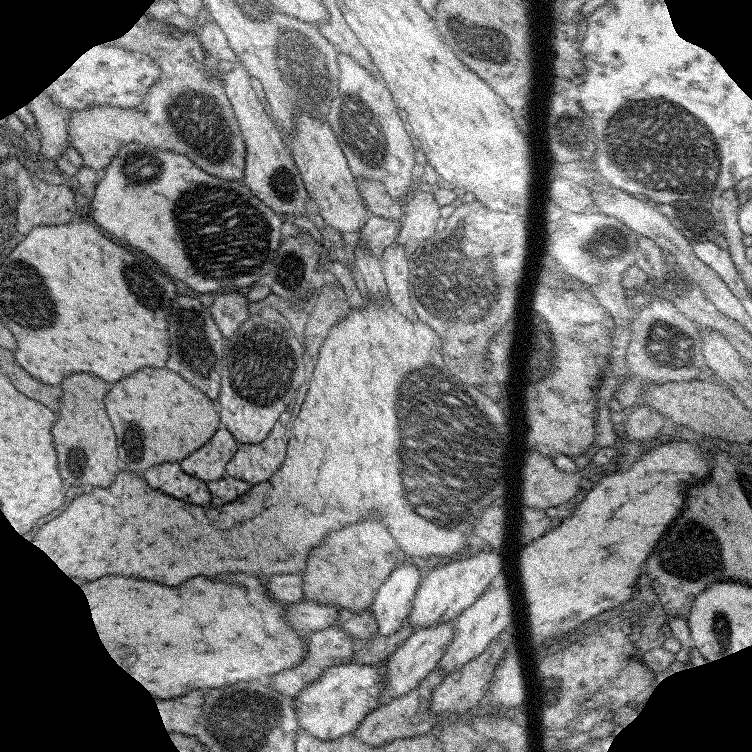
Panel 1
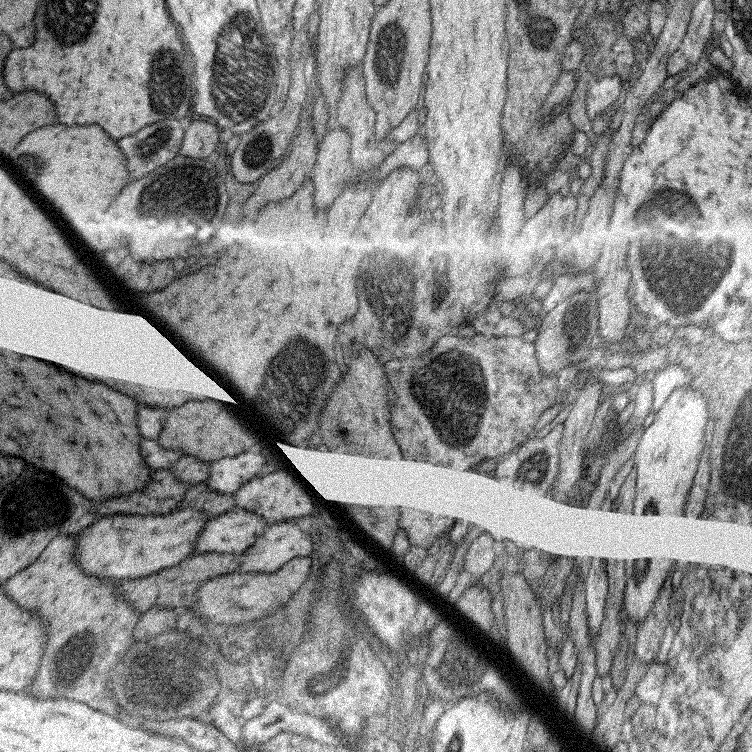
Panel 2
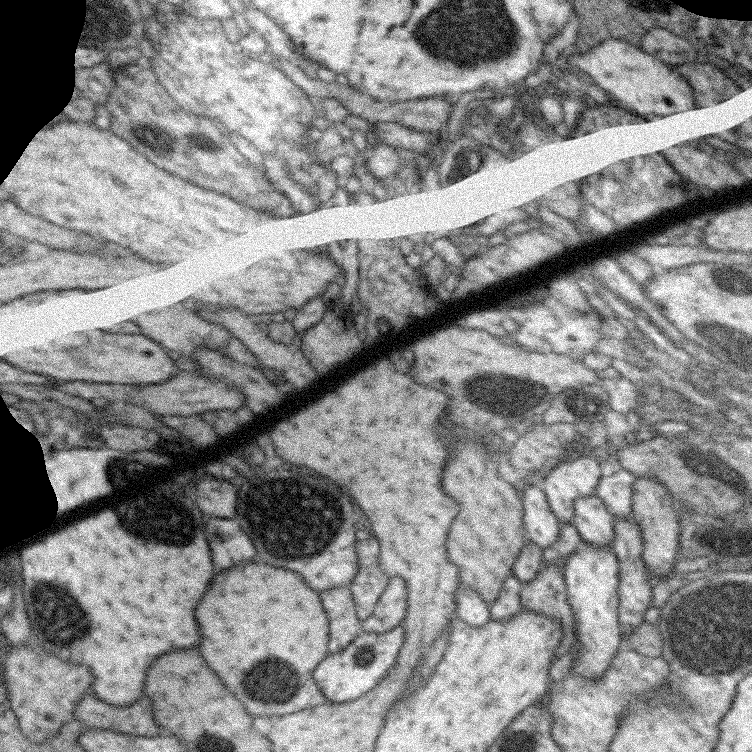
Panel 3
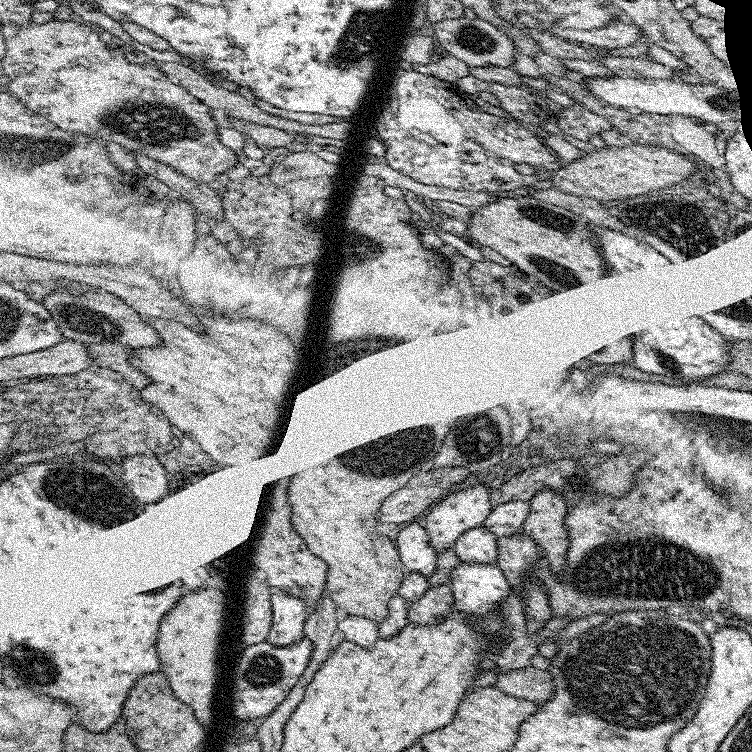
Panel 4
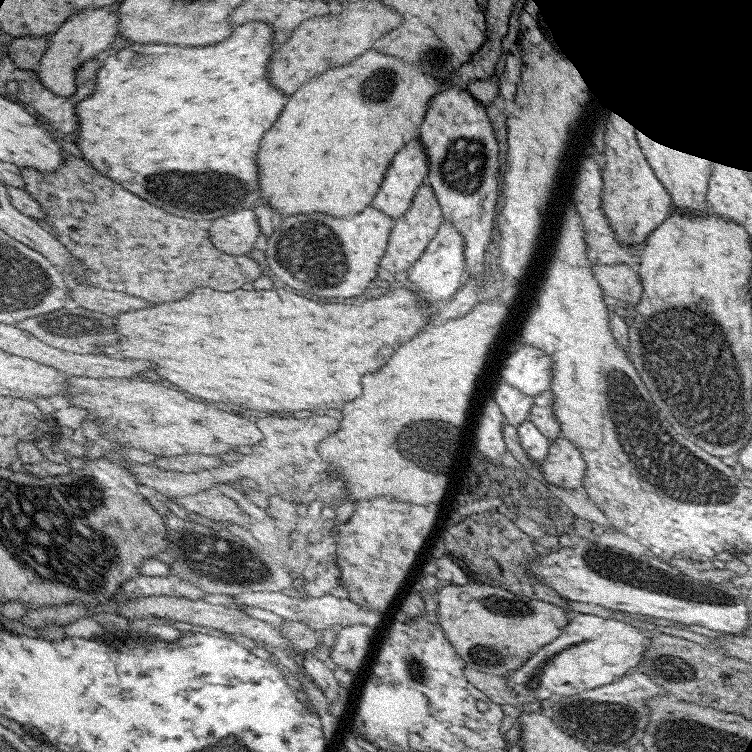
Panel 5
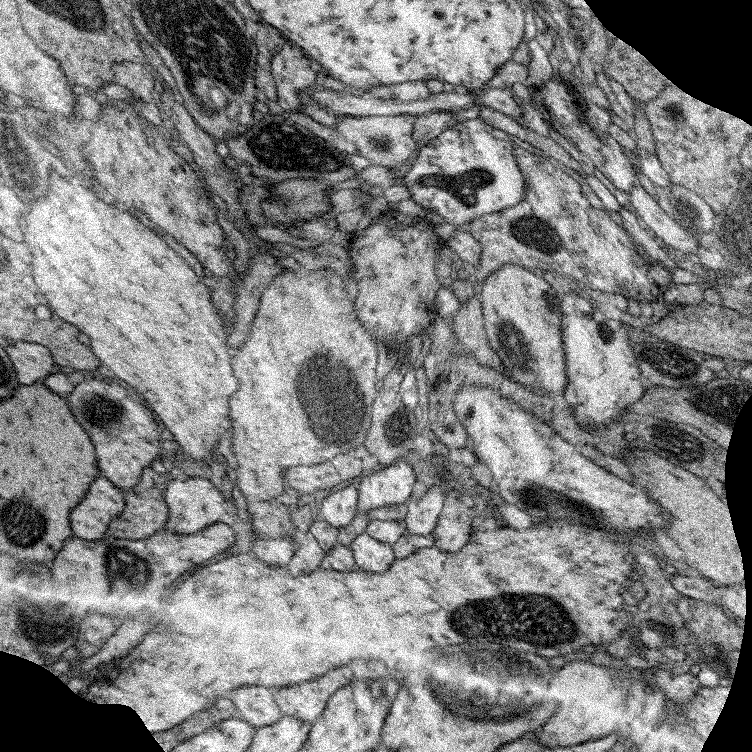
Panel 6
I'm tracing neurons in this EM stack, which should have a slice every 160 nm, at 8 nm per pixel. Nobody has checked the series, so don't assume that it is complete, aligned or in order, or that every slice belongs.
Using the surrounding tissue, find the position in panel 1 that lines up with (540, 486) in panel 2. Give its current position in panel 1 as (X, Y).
(684, 353)

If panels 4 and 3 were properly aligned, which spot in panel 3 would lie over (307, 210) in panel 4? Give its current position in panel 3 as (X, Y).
(409, 266)

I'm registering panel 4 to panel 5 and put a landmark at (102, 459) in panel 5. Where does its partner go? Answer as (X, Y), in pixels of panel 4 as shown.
(173, 199)

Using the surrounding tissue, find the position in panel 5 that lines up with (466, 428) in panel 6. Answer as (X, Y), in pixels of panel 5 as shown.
(504, 540)

